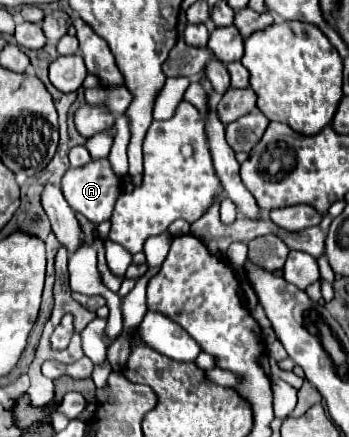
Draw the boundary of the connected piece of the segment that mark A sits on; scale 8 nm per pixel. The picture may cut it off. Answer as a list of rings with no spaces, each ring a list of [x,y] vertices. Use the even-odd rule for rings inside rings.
[[[108,159],[90,161],[90,165],[84,165],[82,169],[68,169],[62,177],[62,193],[68,201],[68,205],[82,213],[86,219],[90,219],[94,225],[100,225],[102,221],[110,219],[114,203],[120,195],[120,179],[114,175]]]

